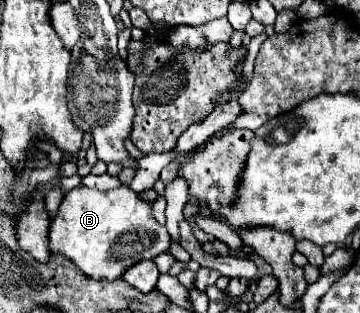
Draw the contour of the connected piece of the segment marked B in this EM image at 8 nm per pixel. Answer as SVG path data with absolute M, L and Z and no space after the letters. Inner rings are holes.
M127 185L109 191L97 191L89 187L71 189L63 195L57 215L49 225L49 251L67 257L81 273L85 273L85 277L93 277L95 281L119 279L131 265L143 259L155 259L157 255L169 251L169 241L171 239L167 229L151 217L151 205L137 199L137 193L131 191Z

